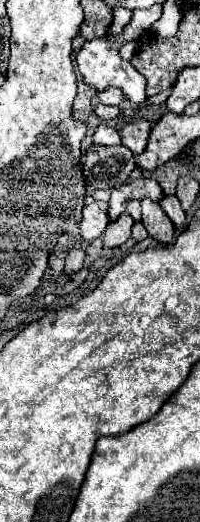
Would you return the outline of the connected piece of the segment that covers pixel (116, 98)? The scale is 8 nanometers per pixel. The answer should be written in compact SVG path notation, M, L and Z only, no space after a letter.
M109 87L107 91L99 93L99 101L103 105L121 105L123 103L123 93L119 89L115 89L115 87Z

